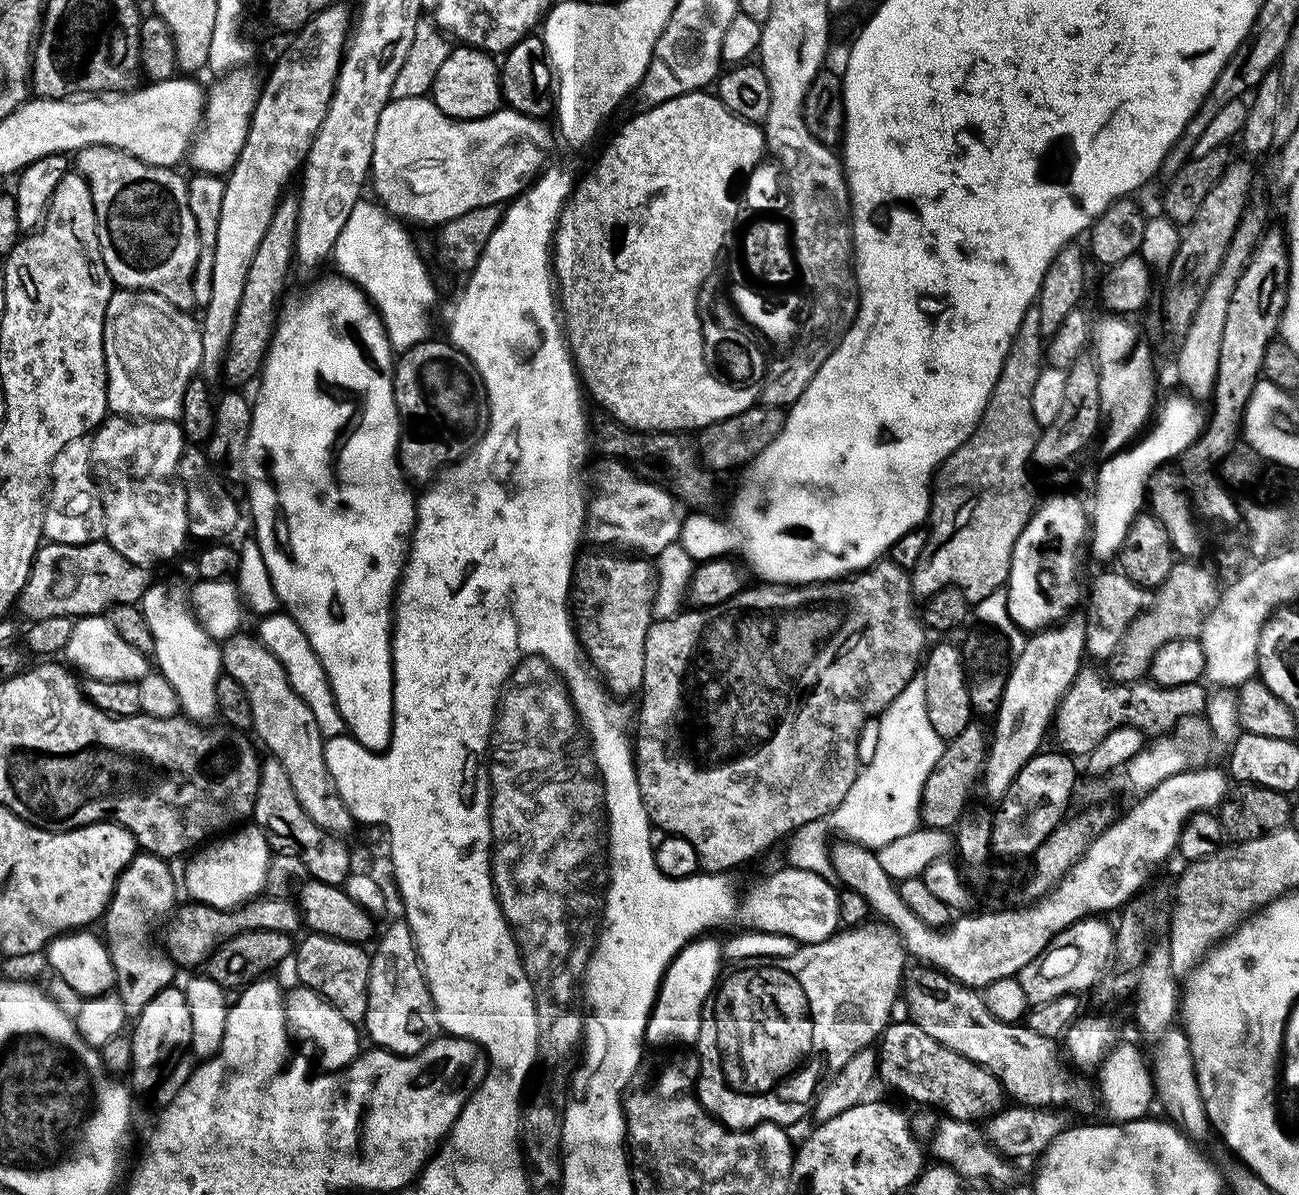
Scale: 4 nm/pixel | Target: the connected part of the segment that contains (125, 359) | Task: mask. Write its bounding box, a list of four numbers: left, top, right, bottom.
[104,290,202,421]

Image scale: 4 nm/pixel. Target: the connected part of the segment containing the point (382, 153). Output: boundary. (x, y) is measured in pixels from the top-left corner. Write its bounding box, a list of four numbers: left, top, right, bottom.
[370,95,548,226]

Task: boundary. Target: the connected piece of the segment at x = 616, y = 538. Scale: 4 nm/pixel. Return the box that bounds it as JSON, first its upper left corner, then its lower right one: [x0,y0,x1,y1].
[586,462,682,554]

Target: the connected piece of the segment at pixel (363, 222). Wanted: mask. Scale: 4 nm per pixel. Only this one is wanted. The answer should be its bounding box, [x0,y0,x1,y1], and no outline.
[332,200,434,354]

